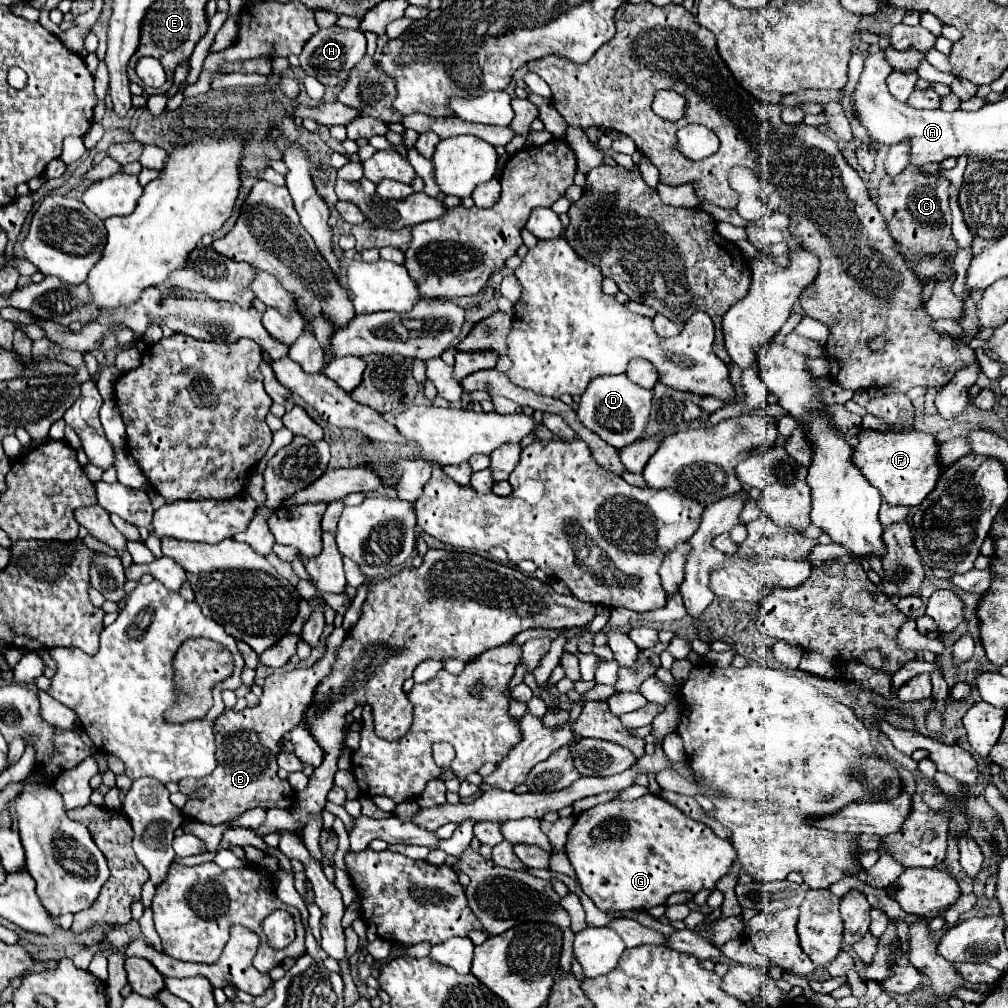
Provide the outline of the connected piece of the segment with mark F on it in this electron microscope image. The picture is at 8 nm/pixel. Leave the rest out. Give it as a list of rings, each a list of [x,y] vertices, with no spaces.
[[[864,430],[860,434],[860,442],[854,448],[854,464],[862,470],[862,474],[876,486],[882,498],[892,504],[904,506],[918,506],[936,486],[938,478],[942,476],[942,462],[938,458],[940,446],[926,432],[878,432],[878,430]]]

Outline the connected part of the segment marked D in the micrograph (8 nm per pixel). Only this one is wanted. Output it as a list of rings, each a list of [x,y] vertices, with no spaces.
[[[626,374],[600,376],[594,378],[594,382],[590,382],[586,392],[582,394],[578,406],[578,418],[586,428],[596,432],[606,444],[620,450],[622,446],[628,446],[644,436],[646,422],[650,418],[650,400],[652,390],[634,384]]]

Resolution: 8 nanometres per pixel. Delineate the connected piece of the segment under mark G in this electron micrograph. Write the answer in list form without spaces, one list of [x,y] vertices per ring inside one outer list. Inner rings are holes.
[[[646,794],[638,800],[610,800],[582,812],[568,832],[566,856],[576,870],[582,890],[600,910],[650,910],[666,904],[674,892],[698,894],[700,890],[714,890],[718,880],[730,872],[736,860],[736,850],[728,840],[718,838],[704,822],[696,822],[682,814],[666,800]]]

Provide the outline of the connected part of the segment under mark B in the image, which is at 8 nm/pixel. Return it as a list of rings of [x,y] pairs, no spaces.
[[[334,628],[328,638],[324,658],[312,668],[292,670],[288,674],[274,674],[274,678],[266,680],[266,694],[262,694],[260,702],[254,708],[244,708],[240,712],[224,710],[222,716],[214,722],[216,734],[216,768],[214,774],[196,782],[196,786],[180,786],[182,794],[194,794],[198,788],[208,786],[212,792],[208,798],[190,796],[184,806],[184,816],[190,816],[204,824],[222,824],[234,816],[250,808],[290,808],[292,806],[292,788],[286,780],[278,778],[276,756],[280,754],[280,742],[286,732],[290,732],[304,718],[304,712],[310,708],[310,700],[314,702],[314,690],[324,676],[330,674],[336,662],[336,654],[346,638],[346,632]]]

